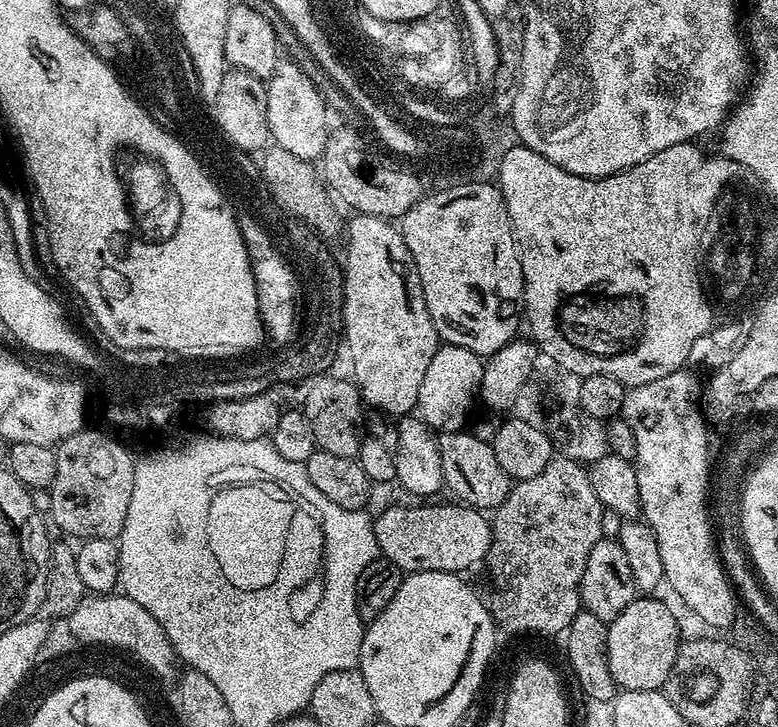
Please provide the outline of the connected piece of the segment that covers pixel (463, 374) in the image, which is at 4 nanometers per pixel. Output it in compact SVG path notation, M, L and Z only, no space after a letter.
M441 343L434 358L430 358L430 366L422 377L422 387L418 390L418 402L415 411L421 420L432 429L433 433L459 432L465 427L472 407L478 404L478 393L484 360L475 356L462 346Z

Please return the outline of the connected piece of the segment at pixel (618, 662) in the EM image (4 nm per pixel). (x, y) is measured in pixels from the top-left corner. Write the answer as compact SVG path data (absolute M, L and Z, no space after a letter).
M644 594L632 600L618 618L608 624L608 665L621 689L654 692L667 685L682 643L676 616L660 600Z

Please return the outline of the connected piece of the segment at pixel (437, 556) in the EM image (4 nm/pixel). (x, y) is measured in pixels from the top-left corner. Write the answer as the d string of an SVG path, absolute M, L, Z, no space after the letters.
M424 502L421 508L388 508L374 520L376 547L379 555L392 564L398 565L401 573L409 572L455 572L463 573L463 568L472 568L483 561L490 550L492 525L489 517L481 509L470 508L459 502L452 504L432 504Z

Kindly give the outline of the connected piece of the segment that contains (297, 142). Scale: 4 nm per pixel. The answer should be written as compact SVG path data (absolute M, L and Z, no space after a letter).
M284 58L277 63L276 69L266 80L266 118L271 139L279 147L290 150L290 154L303 156L312 162L323 157L328 108L324 105L326 96L320 93L314 82L303 73L299 65Z

